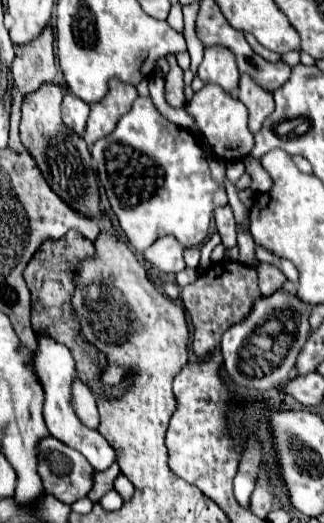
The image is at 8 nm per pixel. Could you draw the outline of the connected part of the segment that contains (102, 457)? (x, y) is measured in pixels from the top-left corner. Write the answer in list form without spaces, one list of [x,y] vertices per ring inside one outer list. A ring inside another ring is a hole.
[[[39,337],[39,349],[33,357],[33,367],[39,375],[39,381],[45,389],[45,407],[43,407],[43,415],[45,415],[45,423],[49,433],[63,441],[65,445],[69,445],[71,449],[79,451],[91,465],[95,471],[105,471],[111,467],[111,463],[115,461],[115,451],[113,447],[105,441],[105,437],[101,437],[99,431],[93,431],[89,427],[85,427],[79,417],[75,415],[73,403],[71,403],[71,389],[77,377],[75,371],[75,361],[69,353],[69,349],[65,349],[65,345],[49,339],[49,337]]]

